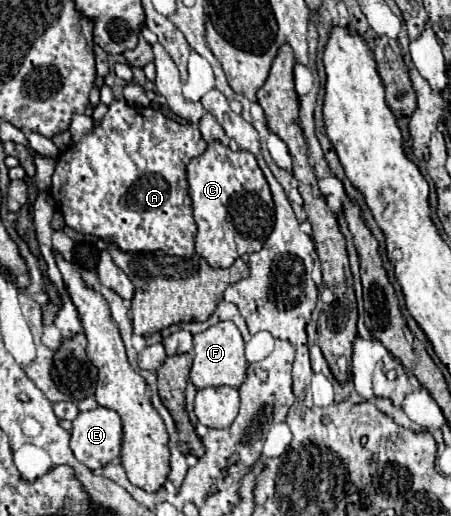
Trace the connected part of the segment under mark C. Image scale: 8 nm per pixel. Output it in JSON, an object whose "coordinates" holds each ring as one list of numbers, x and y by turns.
{"coordinates":[[219,140,209,142,207,150,187,164,187,194,191,198,191,210,197,224,195,252,205,258,211,268,229,268,237,258,259,252,269,232,273,230,275,204,271,190,261,168,257,166,255,156,247,150,231,150]]}

